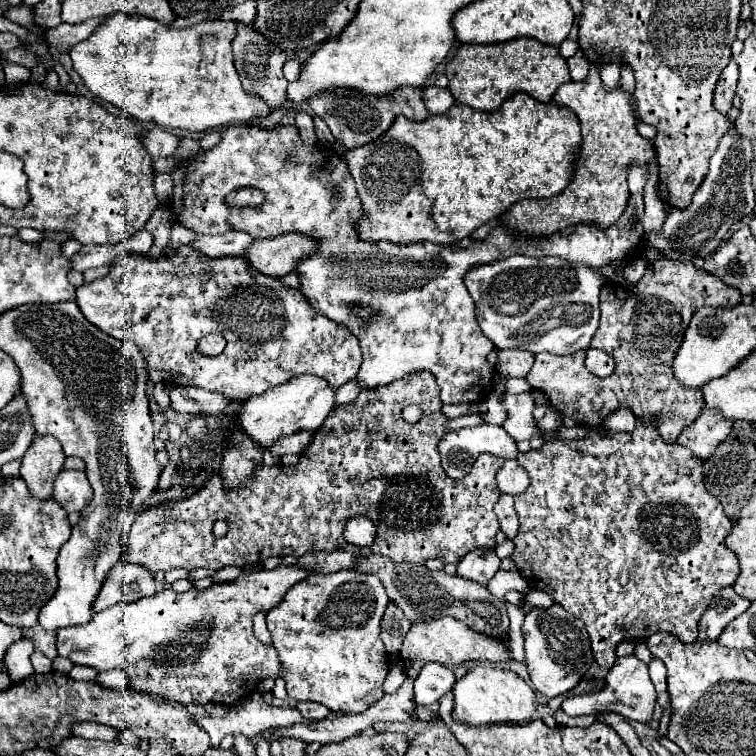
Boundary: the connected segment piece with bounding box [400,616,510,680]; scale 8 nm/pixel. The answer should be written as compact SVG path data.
M446 616L446 618L438 618L438 620L430 620L430 622L412 624L408 634L404 636L404 642L402 642L402 648L400 648L400 658L406 666L408 678L416 680L420 668L430 660L440 662L448 668L454 668L454 666L458 666L462 662L468 662L468 660L504 662L504 660L510 660L510 654L508 654L506 644L496 642L494 638L488 638L484 634L478 634L478 632L470 630L464 622L458 622L450 616Z

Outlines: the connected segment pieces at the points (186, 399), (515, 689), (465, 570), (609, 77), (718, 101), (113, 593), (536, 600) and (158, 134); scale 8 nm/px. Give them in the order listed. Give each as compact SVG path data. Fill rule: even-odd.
M176 386L170 392L170 404L182 414L202 414L202 416L222 416L230 406L224 394L208 392L202 388Z
M478 664L468 670L464 678L454 684L454 714L460 722L470 726L498 724L498 722L528 722L538 706L534 690L512 670L500 670Z
M474 550L460 560L456 574L460 578L486 586L488 580L498 570L500 570L500 558L494 554L494 550Z
M610 62L610 64L606 64L606 66L600 68L600 76L602 76L604 84L606 84L608 88L612 88L612 86L616 86L616 82L620 80L620 66L618 66L616 62Z
M730 60L728 66L722 70L720 80L716 84L716 92L714 92L714 106L718 112L726 114L732 108L736 82L738 82L738 64L734 60Z
M126 560L116 562L114 570L110 570L106 582L102 584L98 598L94 600L94 608L92 608L94 612L100 612L118 602L130 602L130 570L148 570L148 568Z
M532 590L526 598L524 598L524 604L532 604L532 606L552 606L554 600L550 600L550 596L544 592L544 590Z
M154 126L146 134L144 144L146 144L146 150L150 152L150 156L154 156L154 158L168 158L168 156L172 156L178 150L180 138L174 136L172 132L168 132L168 130L162 130L162 128Z

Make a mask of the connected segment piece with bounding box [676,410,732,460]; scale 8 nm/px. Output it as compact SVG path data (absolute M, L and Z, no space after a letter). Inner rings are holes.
M702 410L702 414L682 430L676 444L686 446L692 450L698 458L706 460L718 444L730 434L732 422L722 418L716 410Z

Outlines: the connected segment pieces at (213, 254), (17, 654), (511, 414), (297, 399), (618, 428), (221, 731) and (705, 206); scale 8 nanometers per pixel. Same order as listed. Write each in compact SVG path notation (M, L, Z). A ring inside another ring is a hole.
M230 230L218 236L198 234L196 240L192 242L192 248L200 250L210 258L222 258L222 256L242 256L252 244L254 244L254 238L250 238L250 234Z
M19 640L10 646L6 654L6 666L10 668L12 682L22 682L24 678L34 674L34 668L30 664L30 654L34 652L34 646L30 640Z
M528 392L524 394L504 394L502 396L502 406L506 408L506 422L502 428L518 442L522 440L532 440L532 436L540 436L544 442L554 442L558 440L556 432L542 432L536 424L536 418L532 416L534 410L534 400Z
M304 374L298 378L290 378L290 382L270 388L260 396L250 396L236 412L236 420L240 420L240 426L246 434L250 434L254 442L268 448L280 436L290 436L298 430L310 430L310 424L322 424L326 416L334 412L334 406L334 390L330 390L330 384L324 378Z
M620 408L610 418L606 418L600 426L612 432L634 432L634 416L630 416L630 410Z
M254 692L250 698L238 702L236 706L232 706L226 716L220 716L220 718L214 718L214 716L204 716L204 718L202 718L202 716L195 716L194 719L200 727L208 732L212 748L218 748L220 740L224 738L224 734L230 734L230 732L232 732L232 734L242 732L244 736L254 738L254 736L258 736L260 732L264 732L264 730L268 730L268 728L272 728L272 726L282 728L282 726L292 726L292 724L302 724L302 722L314 722L314 720L308 720L308 718L304 718L302 714L298 714L296 708L278 708L278 706L268 704L268 702L266 702L260 694L256 694L256 692Z
M736 130L728 132L720 140L716 154L710 158L710 172L694 194L692 204L684 210L672 210L672 214L666 216L660 234L646 234L646 248L658 248L672 260L694 260L696 256L706 258L710 252L714 252L730 226L752 214L754 192L750 186L750 162L750 142Z

